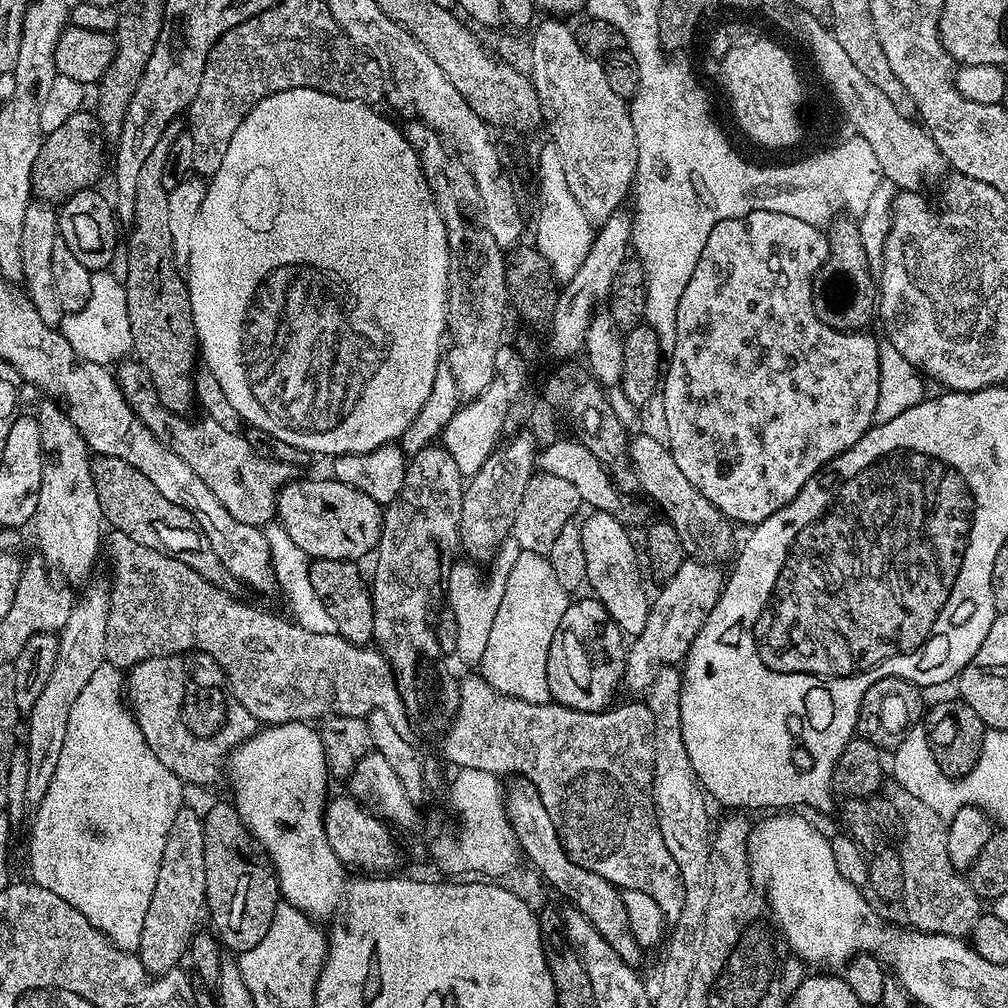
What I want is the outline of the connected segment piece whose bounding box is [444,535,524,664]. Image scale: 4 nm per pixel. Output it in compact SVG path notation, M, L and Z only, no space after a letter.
M512 535L506 537L500 544L499 550L490 561L488 581L484 580L481 568L477 563L462 561L452 568L452 576L445 577L444 591L448 596L449 613L456 628L455 657L464 662L479 663L482 654L486 652L487 639L490 638L491 627L494 624L494 615L498 612L500 593L505 582L509 580L514 565L523 559L524 553L518 543L518 538Z

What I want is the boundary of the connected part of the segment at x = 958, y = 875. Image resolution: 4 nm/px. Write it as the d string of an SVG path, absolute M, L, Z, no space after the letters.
M890 788L886 795L898 810L901 819L899 831L904 832L904 841L898 844L902 858L902 894L899 903L904 904L904 916L909 920L907 923L917 932L967 937L974 922L978 922L982 915L982 901L972 889L969 877L950 862L945 817L936 814L903 788Z

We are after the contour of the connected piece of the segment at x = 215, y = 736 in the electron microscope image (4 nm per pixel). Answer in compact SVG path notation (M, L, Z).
M182 652L175 656L151 656L138 662L126 676L126 700L136 717L136 725L146 738L146 746L154 750L154 758L166 766L185 785L212 784L221 779L228 756L243 740L249 740L258 731L258 722L238 698L228 691L224 672L204 652Z

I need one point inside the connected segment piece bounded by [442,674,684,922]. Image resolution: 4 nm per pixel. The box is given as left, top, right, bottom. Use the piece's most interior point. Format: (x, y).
(594, 770)

